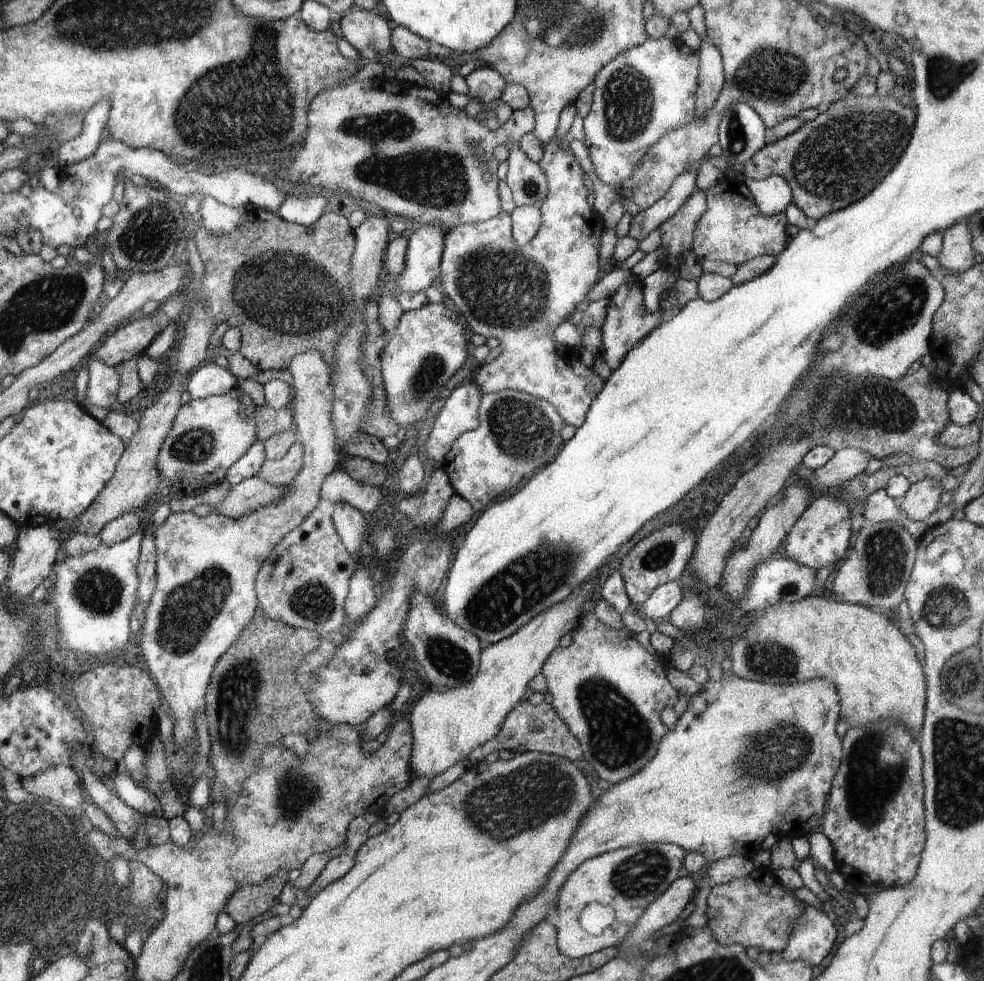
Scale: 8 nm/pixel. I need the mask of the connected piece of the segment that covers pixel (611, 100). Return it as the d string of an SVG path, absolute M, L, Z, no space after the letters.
M664 36L660 40L647 38L640 46L625 50L594 76L594 100L589 115L583 119L586 138L582 144L588 148L594 172L602 182L612 185L628 180L650 146L654 146L666 132L682 128L694 120L698 70L697 51Z

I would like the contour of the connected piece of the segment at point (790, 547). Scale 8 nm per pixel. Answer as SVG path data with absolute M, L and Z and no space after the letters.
M824 494L824 496L818 496L807 507L802 517L798 518L792 530L788 532L780 552L816 572L824 566L833 568L851 547L852 534L851 511L848 504L844 500L836 500Z

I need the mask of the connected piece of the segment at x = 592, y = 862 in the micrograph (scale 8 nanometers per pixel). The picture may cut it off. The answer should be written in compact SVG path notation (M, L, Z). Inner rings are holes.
M640 843L639 845L624 847L622 850L605 852L580 863L580 866L571 872L559 890L556 904L558 909L558 927L556 929L557 947L560 952L571 959L579 959L608 947L618 947L635 929L641 914L674 882L676 877L681 875L686 853L683 848L672 843ZM592 903L601 904L614 910L614 922L608 928L604 928L604 932L600 936L588 934L580 924L579 918L583 907Z

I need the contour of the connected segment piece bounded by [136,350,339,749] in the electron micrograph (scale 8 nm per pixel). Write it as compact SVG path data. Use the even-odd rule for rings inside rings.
M308 350L296 354L290 360L289 369L294 388L292 412L294 412L294 429L302 444L303 458L300 473L288 486L288 494L276 502L254 510L248 516L232 519L222 514L210 514L199 518L192 511L171 513L162 526L154 530L153 540L157 548L156 586L148 606L144 609L145 622L141 625L140 641L136 642L136 656L143 658L149 673L158 682L158 688L166 700L166 709L173 721L173 738L182 749L188 749L197 737L194 716L205 710L205 694L210 684L210 677L216 661L228 650L229 646L240 636L242 629L254 618L259 607L255 589L258 571L265 558L294 530L300 526L320 502L320 490L324 479L335 471L339 456L334 444L334 428L330 418L329 367L318 350Z

